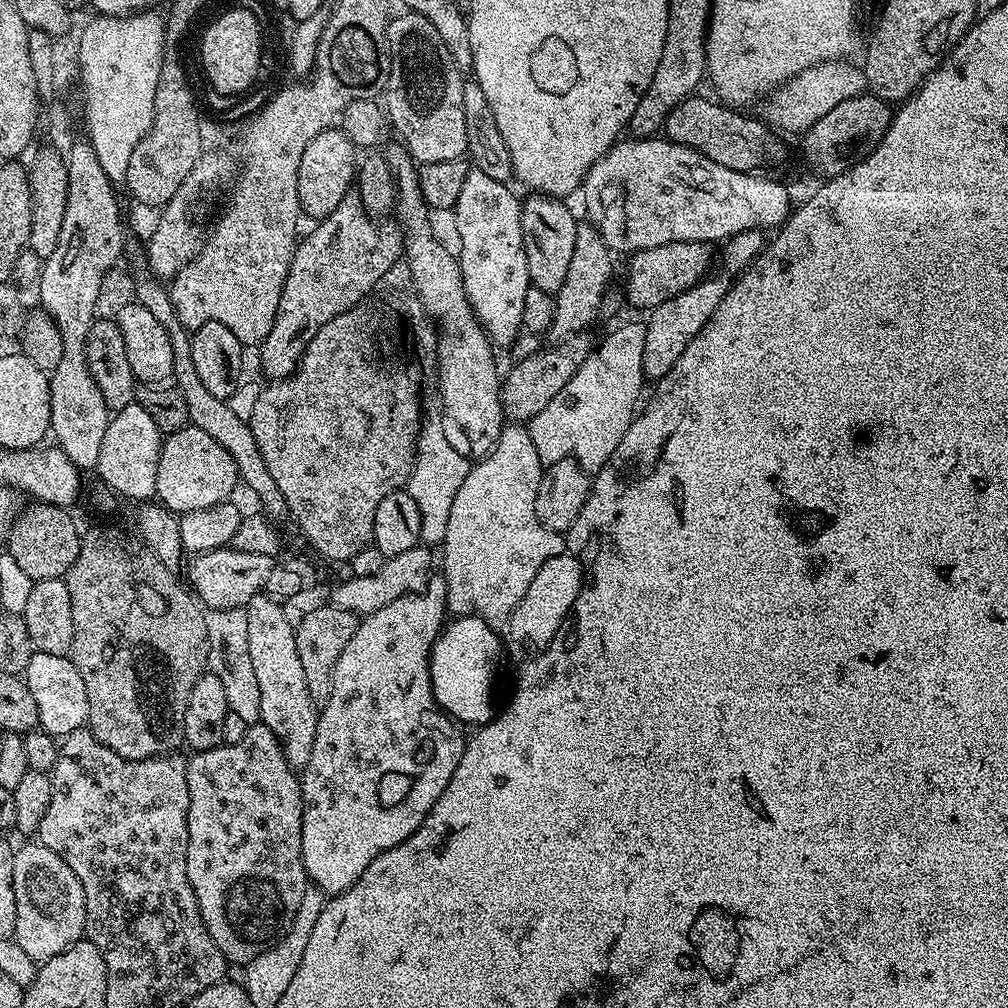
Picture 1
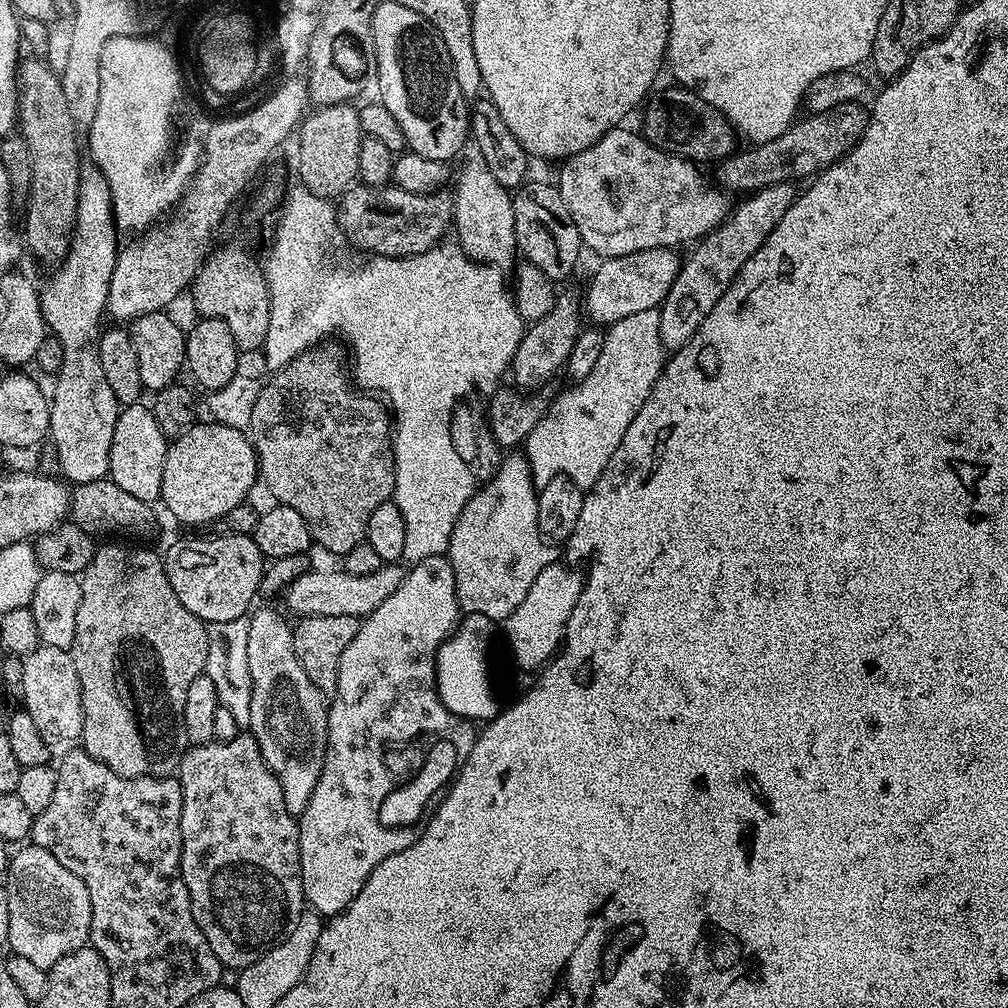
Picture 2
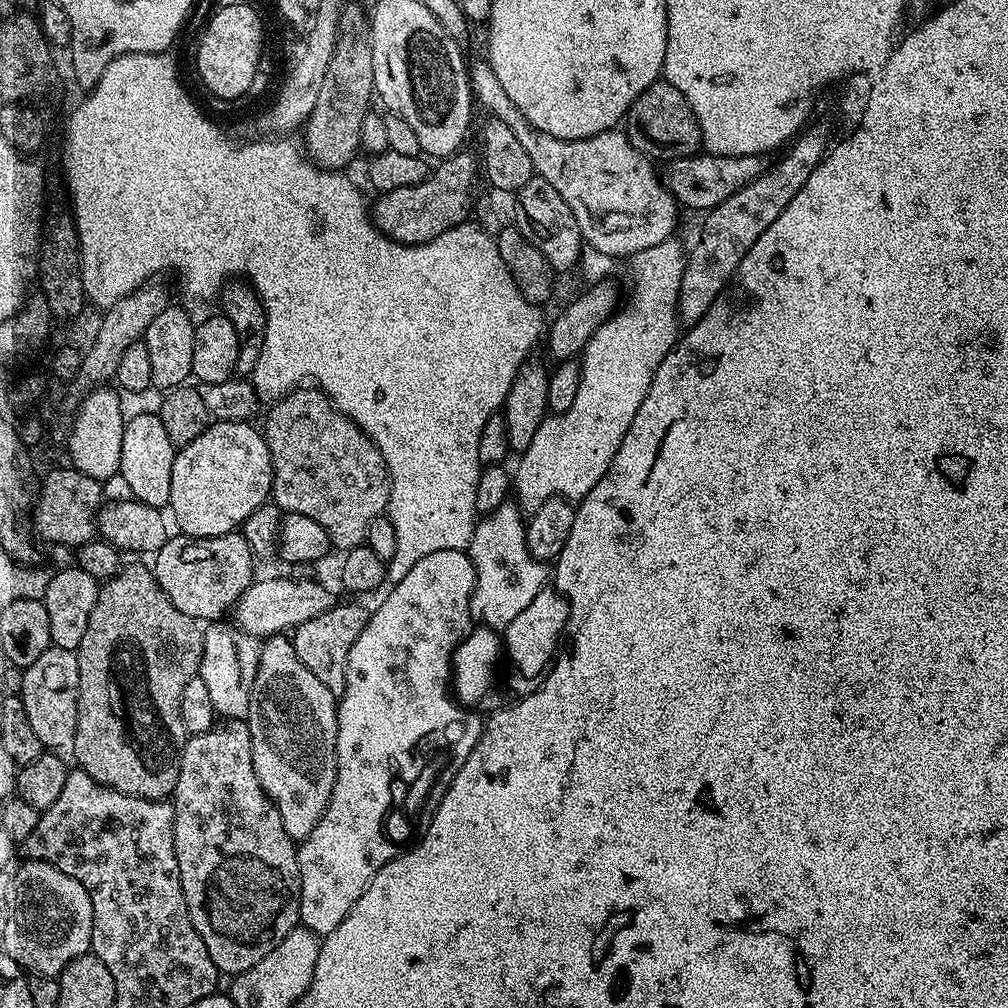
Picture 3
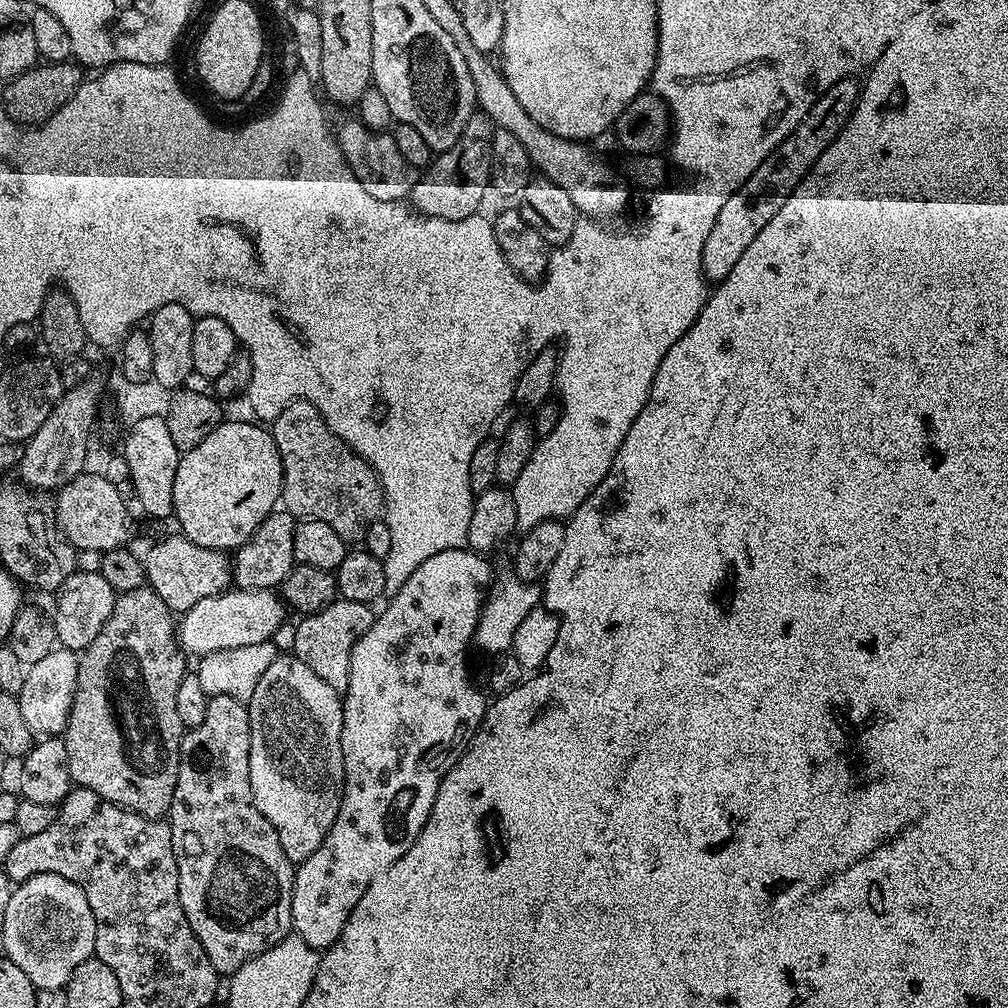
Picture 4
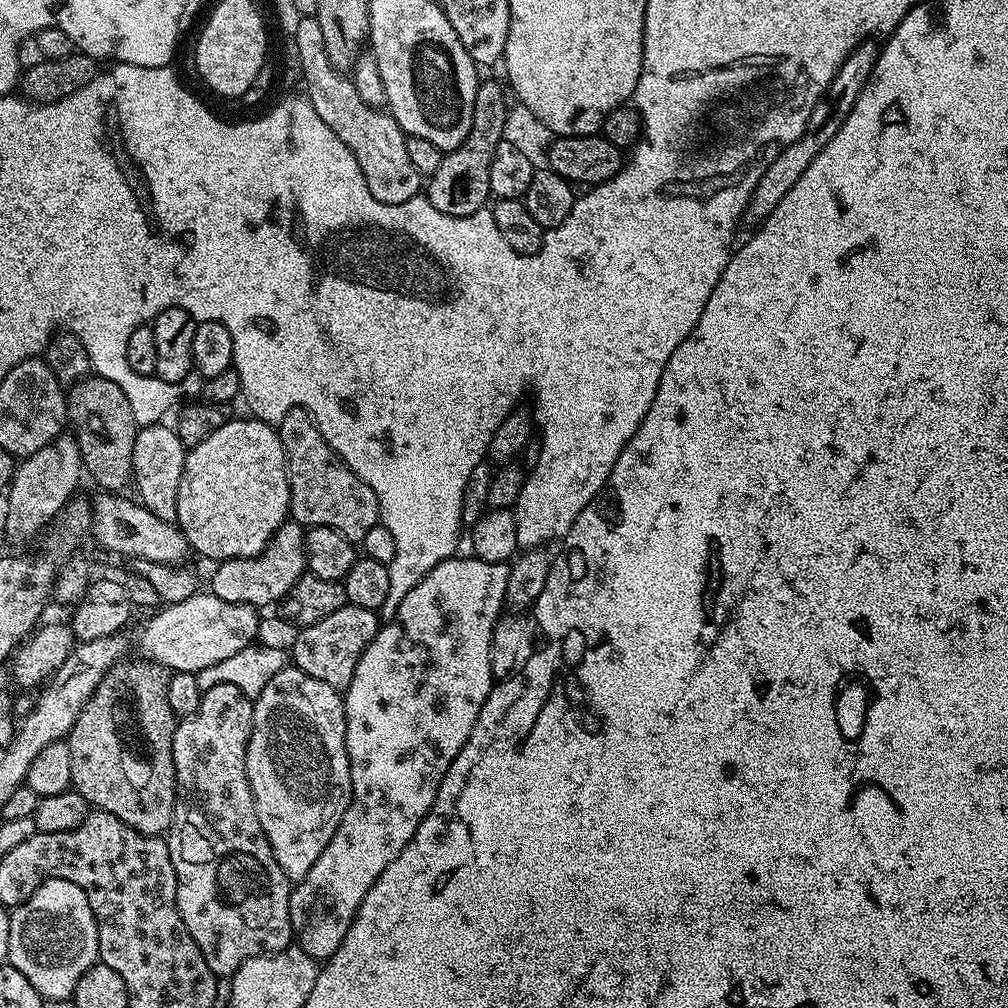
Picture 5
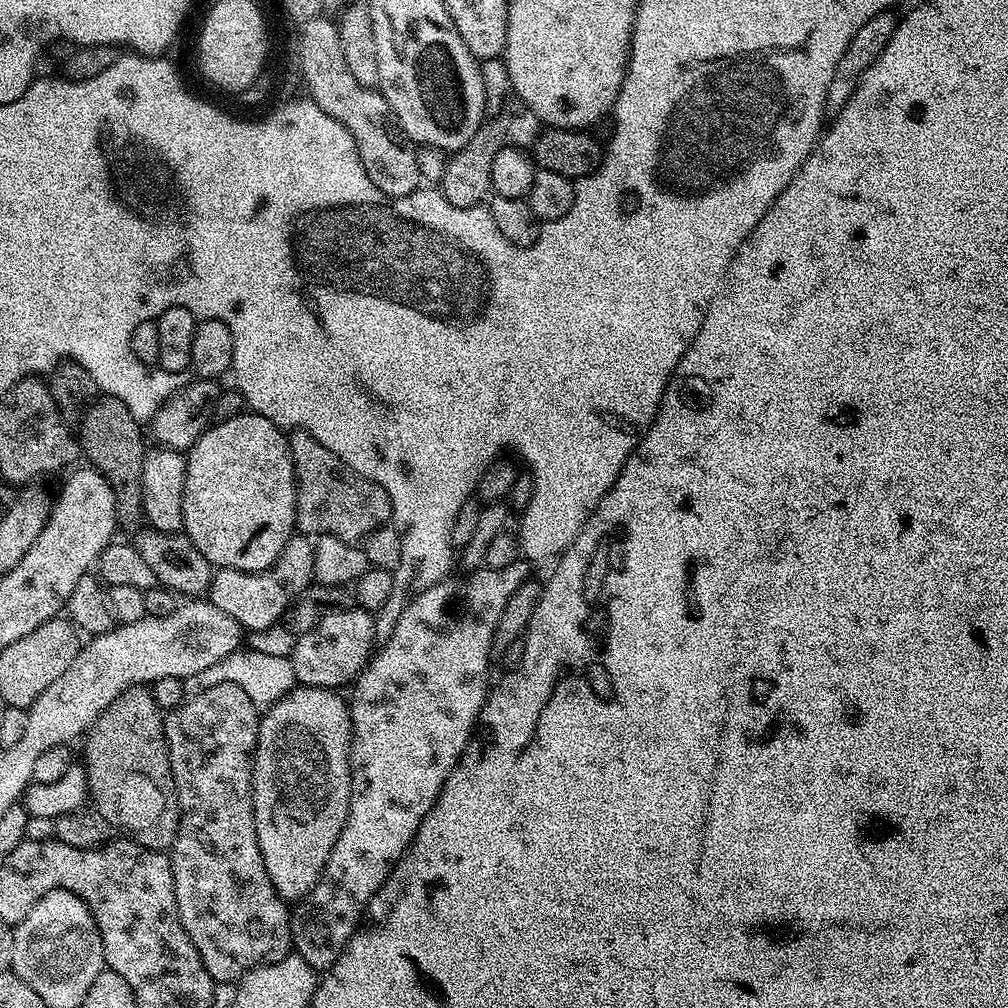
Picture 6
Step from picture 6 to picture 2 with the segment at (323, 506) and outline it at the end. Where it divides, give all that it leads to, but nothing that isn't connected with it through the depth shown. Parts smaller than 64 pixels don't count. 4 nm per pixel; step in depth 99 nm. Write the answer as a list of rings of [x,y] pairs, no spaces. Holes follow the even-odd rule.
[[[320,346],[315,350],[305,352],[297,360],[292,360],[285,368],[273,371],[271,373],[272,377],[268,381],[265,379],[261,383],[258,400],[251,415],[249,429],[250,439],[254,447],[256,447],[258,476],[262,484],[268,487],[269,494],[274,498],[273,501],[276,504],[290,506],[290,510],[298,510],[298,514],[302,514],[302,518],[306,518],[306,526],[310,526],[310,534],[313,541],[317,545],[321,544],[326,551],[333,552],[336,558],[342,558],[347,552],[354,550],[354,546],[365,543],[368,535],[370,514],[374,514],[374,510],[378,510],[378,506],[382,506],[392,500],[392,491],[396,485],[396,459],[392,453],[394,420],[390,415],[389,409],[379,399],[373,398],[367,391],[357,390],[354,387],[353,381],[350,379],[349,369],[346,367],[345,349],[343,347],[340,347],[341,349],[324,347],[328,346]]]

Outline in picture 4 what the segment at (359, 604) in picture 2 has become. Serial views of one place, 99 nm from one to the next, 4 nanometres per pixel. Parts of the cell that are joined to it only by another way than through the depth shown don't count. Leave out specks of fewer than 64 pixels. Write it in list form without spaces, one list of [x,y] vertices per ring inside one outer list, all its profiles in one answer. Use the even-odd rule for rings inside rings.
[[[236,588],[220,593],[218,596],[202,598],[202,602],[194,602],[190,610],[186,610],[178,620],[178,639],[181,649],[189,657],[209,656],[223,648],[238,646],[258,646],[258,642],[266,642],[275,637],[275,632],[284,624],[286,605],[275,591],[267,588]]]

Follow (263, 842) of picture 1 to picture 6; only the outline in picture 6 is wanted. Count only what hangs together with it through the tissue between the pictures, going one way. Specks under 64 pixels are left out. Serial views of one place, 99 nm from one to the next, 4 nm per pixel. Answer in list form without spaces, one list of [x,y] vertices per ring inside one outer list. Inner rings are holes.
[[[222,682],[221,684],[209,684],[196,697],[185,699],[177,708],[171,709],[164,716],[164,737],[168,743],[168,757],[172,767],[172,777],[176,787],[176,797],[180,803],[180,825],[176,831],[176,840],[170,849],[172,861],[172,877],[174,878],[174,894],[178,902],[178,914],[186,934],[190,934],[190,942],[198,950],[202,962],[208,973],[216,982],[238,982],[251,968],[257,968],[263,964],[273,964],[282,958],[286,958],[293,951],[292,947],[292,918],[289,905],[281,898],[274,888],[274,882],[270,882],[270,874],[266,874],[266,862],[260,853],[258,846],[258,834],[254,830],[254,810],[252,809],[252,757],[256,755],[256,739],[258,738],[258,726],[261,713],[250,702],[248,695],[234,686],[234,682]]]

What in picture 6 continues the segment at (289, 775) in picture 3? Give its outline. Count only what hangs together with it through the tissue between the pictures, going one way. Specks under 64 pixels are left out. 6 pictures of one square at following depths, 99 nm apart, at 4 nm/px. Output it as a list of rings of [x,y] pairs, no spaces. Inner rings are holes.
[[[297,686],[260,717],[256,755],[252,757],[252,809],[258,846],[266,862],[266,874],[285,902],[299,902],[318,882],[342,826],[346,826],[352,797],[350,754],[352,713],[347,699],[331,688]]]

